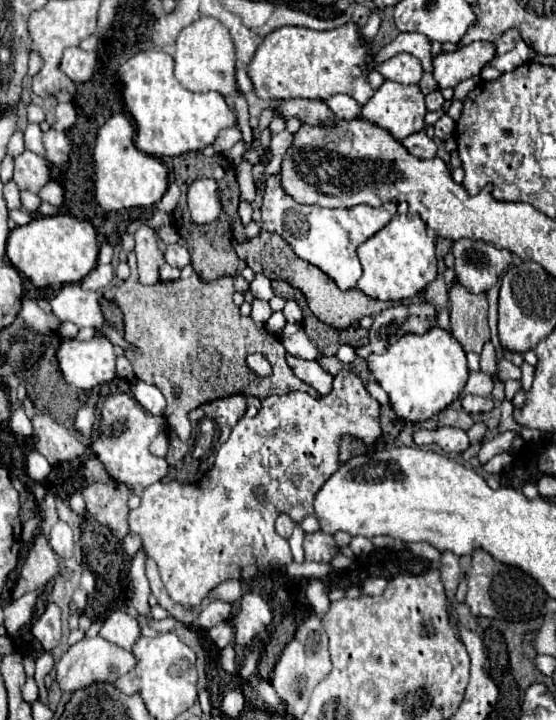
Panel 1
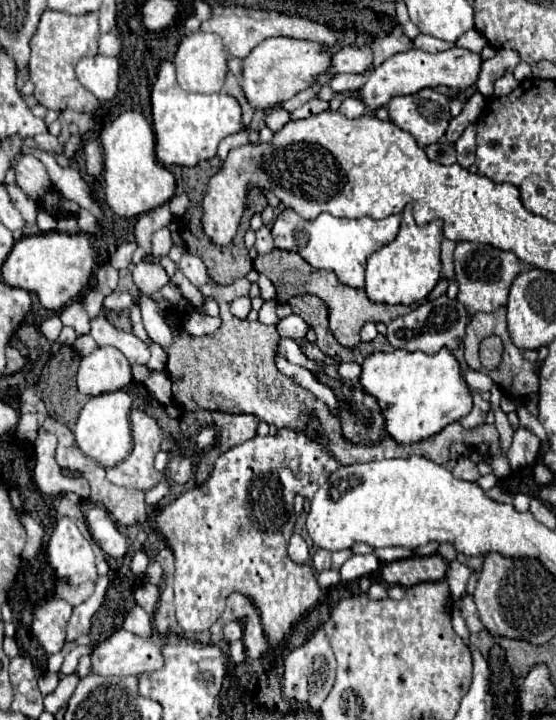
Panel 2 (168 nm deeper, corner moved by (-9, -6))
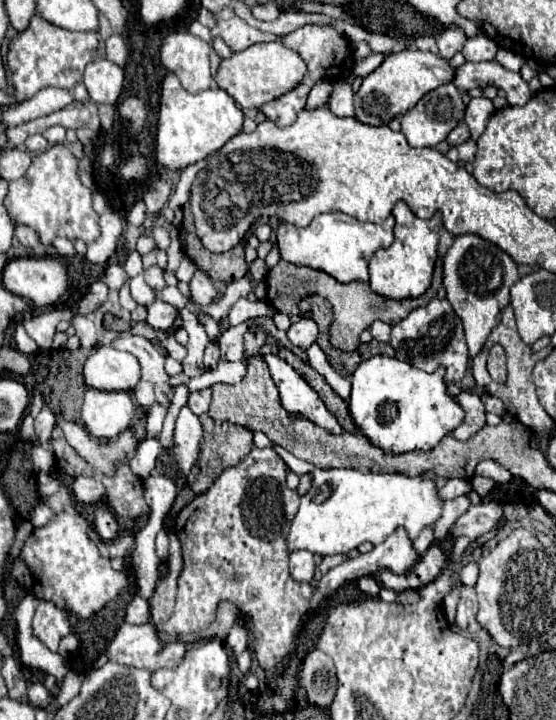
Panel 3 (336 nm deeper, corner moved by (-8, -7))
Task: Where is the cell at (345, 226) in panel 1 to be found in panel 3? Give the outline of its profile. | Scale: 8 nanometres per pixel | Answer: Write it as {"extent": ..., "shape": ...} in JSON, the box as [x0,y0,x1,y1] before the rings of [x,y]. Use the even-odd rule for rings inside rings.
{"extent":[278,212,394,282],"shape":[[[332,212],[318,214],[310,226],[296,228],[294,224],[282,222],[278,226],[278,248],[286,262],[294,266],[310,266],[334,276],[338,282],[354,282],[368,280],[368,260],[380,248],[388,248],[394,240],[392,236],[394,216],[390,216],[384,224],[360,222],[348,214]]]}

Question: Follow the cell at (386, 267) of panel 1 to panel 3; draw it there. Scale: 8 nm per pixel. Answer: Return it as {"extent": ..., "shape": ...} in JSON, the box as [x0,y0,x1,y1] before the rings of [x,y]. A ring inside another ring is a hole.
{"extent":[370,200,442,300],"shape":[[[402,200],[392,210],[396,218],[394,226],[394,242],[388,248],[380,248],[370,258],[370,286],[380,296],[402,300],[416,298],[426,292],[432,280],[434,262],[438,258],[438,232],[442,230],[442,214],[436,212],[432,218],[418,218]]]}

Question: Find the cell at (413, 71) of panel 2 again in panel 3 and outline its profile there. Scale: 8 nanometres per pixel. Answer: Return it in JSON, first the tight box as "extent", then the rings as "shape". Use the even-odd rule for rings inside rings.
{"extent":[354,50,454,126],"shape":[[[404,50],[398,54],[390,54],[372,74],[368,74],[354,94],[354,118],[368,126],[386,126],[390,120],[406,114],[414,104],[428,94],[430,90],[448,84],[454,78],[454,68],[432,52],[420,50]],[[390,108],[390,114],[388,114]]]}

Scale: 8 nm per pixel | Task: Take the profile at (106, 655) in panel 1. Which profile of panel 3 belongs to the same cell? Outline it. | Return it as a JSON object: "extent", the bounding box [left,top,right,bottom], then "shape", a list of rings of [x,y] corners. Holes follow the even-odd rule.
{"extent":[108,624,186,672],"shape":[[[122,624],[114,640],[110,642],[108,660],[118,664],[130,664],[134,668],[148,668],[150,672],[160,668],[176,668],[184,660],[186,644],[162,644],[154,624]]]}

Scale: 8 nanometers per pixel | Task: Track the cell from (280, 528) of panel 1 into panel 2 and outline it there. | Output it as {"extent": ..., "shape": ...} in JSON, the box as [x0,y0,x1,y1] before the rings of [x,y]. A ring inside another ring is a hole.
{"extent":[289,533,309,563],"shape":[[[293,533],[291,539],[289,539],[289,555],[297,563],[305,563],[309,559],[309,547],[307,547],[305,539],[301,535],[297,535],[297,533]]]}

